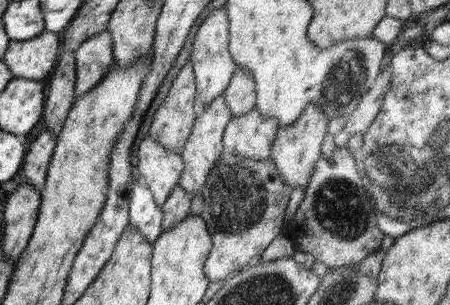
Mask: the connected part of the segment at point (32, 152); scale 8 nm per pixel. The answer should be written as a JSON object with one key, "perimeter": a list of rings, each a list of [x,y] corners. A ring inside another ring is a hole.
{"perimeter":[[[44,129],[30,144],[29,150],[25,153],[22,165],[23,173],[29,186],[33,186],[37,192],[41,192],[45,187],[57,136],[52,131]]]}

